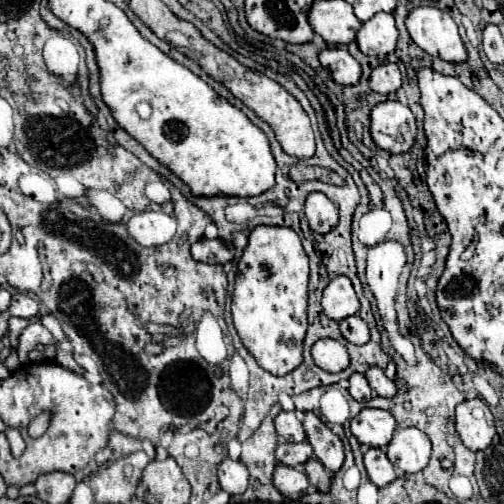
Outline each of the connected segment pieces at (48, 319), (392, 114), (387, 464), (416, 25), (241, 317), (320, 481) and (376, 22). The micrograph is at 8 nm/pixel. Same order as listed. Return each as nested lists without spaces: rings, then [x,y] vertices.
[[[47,313],[47,315],[43,315],[41,317],[41,323],[43,323],[43,327],[57,339],[57,341],[65,341],[65,333],[61,331],[61,325],[59,325],[59,321],[51,315],[51,313]]]
[[[383,101],[371,109],[371,139],[379,149],[389,153],[405,153],[415,143],[415,115],[399,101]]]
[[[369,449],[363,455],[363,465],[365,465],[369,481],[377,487],[385,487],[397,477],[393,463],[387,459],[383,449]]]
[[[415,7],[405,19],[405,27],[411,39],[429,55],[451,63],[467,59],[457,25],[449,13],[437,7]]]
[[[257,225],[249,233],[247,247],[239,259],[231,313],[233,313],[235,329],[245,349],[255,357],[255,361],[265,371],[273,375],[285,375],[303,361],[301,345],[307,331],[307,279],[309,279],[309,261],[303,251],[299,235],[291,227]]]
[[[309,459],[309,461],[305,463],[305,473],[307,473],[309,483],[311,483],[313,487],[317,487],[317,489],[319,489],[319,491],[323,491],[323,493],[327,493],[327,491],[329,491],[331,477],[327,475],[325,467],[323,467],[317,459]]]
[[[377,13],[369,21],[365,21],[355,37],[357,47],[365,55],[385,57],[395,51],[397,43],[397,27],[391,13]]]

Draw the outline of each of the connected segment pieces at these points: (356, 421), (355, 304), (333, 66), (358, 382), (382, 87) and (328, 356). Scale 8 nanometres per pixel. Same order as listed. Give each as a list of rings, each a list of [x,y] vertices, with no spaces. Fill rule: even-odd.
[[[363,409],[351,419],[351,433],[361,445],[385,447],[395,431],[395,419],[383,409]]]
[[[335,277],[323,289],[321,307],[323,307],[323,313],[333,321],[341,321],[345,317],[355,315],[359,311],[359,299],[353,291],[351,281],[347,277]]]
[[[323,49],[319,51],[319,61],[329,77],[339,85],[355,85],[361,77],[359,63],[345,49]]]
[[[353,373],[349,377],[349,393],[351,393],[351,397],[355,401],[361,401],[361,403],[365,403],[365,401],[369,401],[373,397],[371,387],[369,387],[365,375],[361,375],[361,373]]]
[[[383,63],[383,65],[375,67],[369,77],[369,87],[381,95],[395,93],[401,87],[401,83],[403,83],[401,71],[395,63]]]
[[[319,339],[311,347],[311,357],[317,367],[321,367],[327,373],[339,373],[345,367],[349,367],[349,353],[345,345],[341,345],[335,339]]]

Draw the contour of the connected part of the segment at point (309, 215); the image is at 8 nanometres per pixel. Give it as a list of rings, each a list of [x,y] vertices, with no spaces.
[[[311,193],[305,201],[305,219],[309,221],[309,227],[315,233],[329,233],[339,219],[337,205],[327,199],[323,193]]]

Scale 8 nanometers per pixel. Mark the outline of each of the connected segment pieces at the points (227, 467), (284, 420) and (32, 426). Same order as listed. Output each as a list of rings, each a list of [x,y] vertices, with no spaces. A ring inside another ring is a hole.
[[[225,459],[219,465],[219,483],[229,495],[239,495],[249,485],[249,471],[241,461]]]
[[[281,411],[277,417],[275,417],[275,431],[281,439],[285,441],[293,441],[293,443],[299,443],[305,439],[305,431],[303,431],[303,425],[301,421],[297,419],[295,413],[289,413],[289,411]]]
[[[45,411],[38,415],[33,421],[30,422],[28,427],[28,433],[30,437],[37,438],[47,430],[49,427],[49,421],[51,421],[51,415]]]

